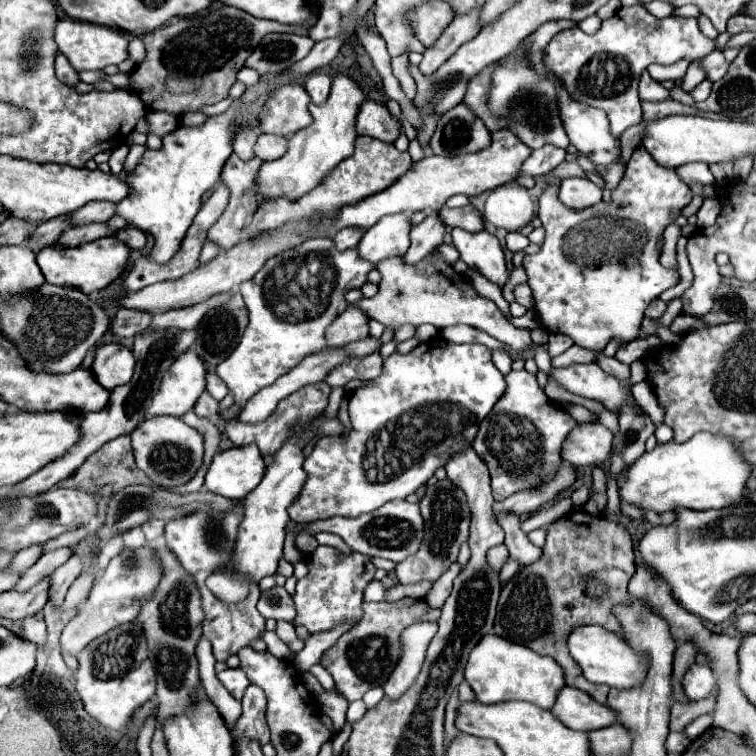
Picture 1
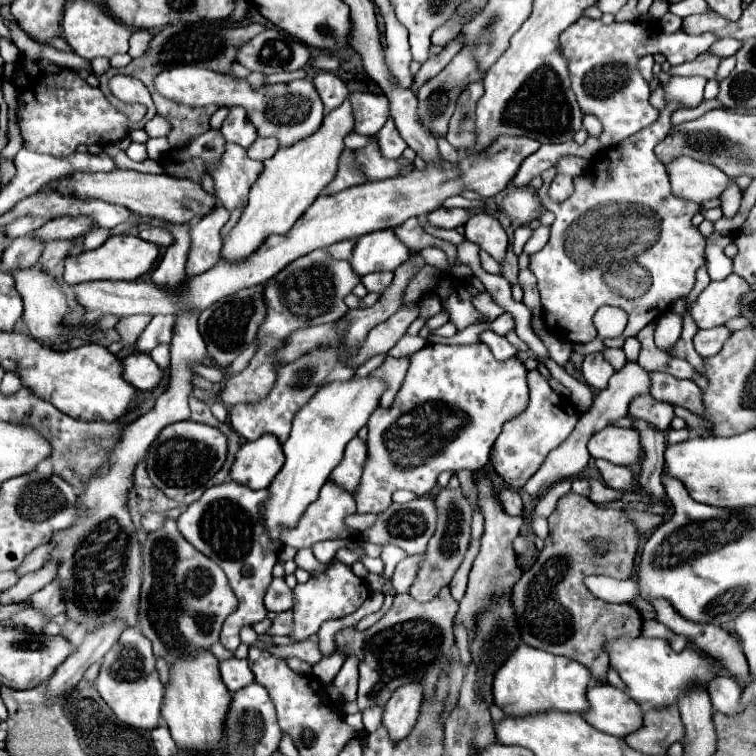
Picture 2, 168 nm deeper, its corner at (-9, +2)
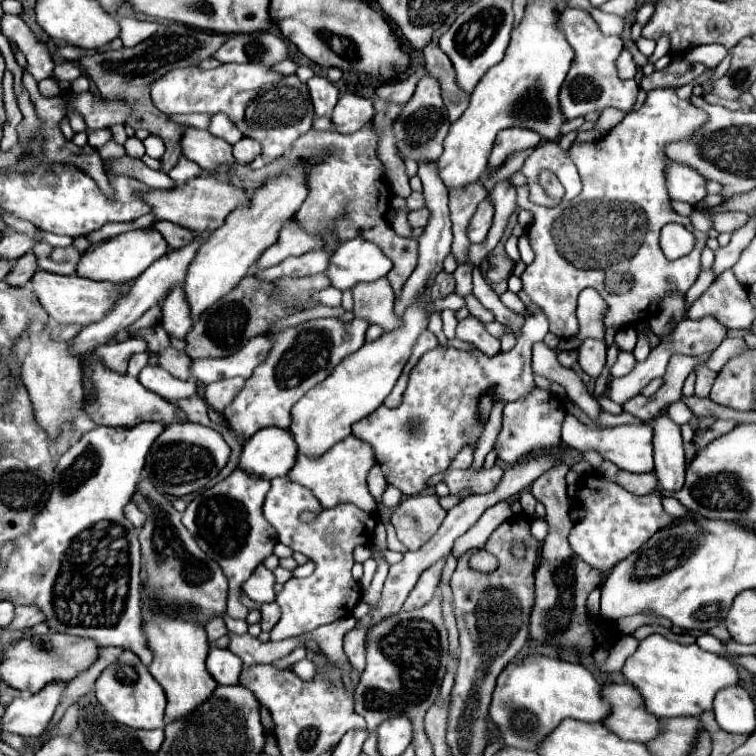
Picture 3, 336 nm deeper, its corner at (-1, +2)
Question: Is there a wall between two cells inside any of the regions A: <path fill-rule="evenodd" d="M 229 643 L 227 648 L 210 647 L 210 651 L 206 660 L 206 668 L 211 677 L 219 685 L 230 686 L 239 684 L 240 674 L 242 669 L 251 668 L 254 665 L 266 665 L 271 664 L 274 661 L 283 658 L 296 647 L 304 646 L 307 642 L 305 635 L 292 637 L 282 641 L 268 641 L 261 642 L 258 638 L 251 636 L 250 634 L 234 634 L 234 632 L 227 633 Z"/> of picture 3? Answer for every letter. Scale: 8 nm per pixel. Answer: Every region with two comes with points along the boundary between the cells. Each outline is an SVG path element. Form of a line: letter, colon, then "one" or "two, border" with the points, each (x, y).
A: two, border (226, 648), (229, 648), (241, 659), (243, 668)

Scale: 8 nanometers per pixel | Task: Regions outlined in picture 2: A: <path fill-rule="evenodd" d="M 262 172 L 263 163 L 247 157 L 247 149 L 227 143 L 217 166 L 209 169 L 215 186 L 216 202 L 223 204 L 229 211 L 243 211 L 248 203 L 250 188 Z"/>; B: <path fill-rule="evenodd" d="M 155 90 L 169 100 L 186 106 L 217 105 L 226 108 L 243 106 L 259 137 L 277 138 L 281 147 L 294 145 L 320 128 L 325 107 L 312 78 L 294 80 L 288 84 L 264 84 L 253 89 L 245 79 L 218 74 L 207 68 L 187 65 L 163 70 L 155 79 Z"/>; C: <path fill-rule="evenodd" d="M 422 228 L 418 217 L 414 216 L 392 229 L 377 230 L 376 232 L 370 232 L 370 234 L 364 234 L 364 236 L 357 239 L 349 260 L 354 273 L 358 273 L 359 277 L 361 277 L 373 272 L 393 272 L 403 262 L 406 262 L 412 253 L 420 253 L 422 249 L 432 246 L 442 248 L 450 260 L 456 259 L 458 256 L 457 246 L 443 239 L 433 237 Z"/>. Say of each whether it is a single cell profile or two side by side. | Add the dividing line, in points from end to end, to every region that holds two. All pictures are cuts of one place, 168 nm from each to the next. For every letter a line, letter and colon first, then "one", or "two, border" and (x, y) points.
A: one
B: one
C: two, border (393, 229), (395, 235), (412, 252)

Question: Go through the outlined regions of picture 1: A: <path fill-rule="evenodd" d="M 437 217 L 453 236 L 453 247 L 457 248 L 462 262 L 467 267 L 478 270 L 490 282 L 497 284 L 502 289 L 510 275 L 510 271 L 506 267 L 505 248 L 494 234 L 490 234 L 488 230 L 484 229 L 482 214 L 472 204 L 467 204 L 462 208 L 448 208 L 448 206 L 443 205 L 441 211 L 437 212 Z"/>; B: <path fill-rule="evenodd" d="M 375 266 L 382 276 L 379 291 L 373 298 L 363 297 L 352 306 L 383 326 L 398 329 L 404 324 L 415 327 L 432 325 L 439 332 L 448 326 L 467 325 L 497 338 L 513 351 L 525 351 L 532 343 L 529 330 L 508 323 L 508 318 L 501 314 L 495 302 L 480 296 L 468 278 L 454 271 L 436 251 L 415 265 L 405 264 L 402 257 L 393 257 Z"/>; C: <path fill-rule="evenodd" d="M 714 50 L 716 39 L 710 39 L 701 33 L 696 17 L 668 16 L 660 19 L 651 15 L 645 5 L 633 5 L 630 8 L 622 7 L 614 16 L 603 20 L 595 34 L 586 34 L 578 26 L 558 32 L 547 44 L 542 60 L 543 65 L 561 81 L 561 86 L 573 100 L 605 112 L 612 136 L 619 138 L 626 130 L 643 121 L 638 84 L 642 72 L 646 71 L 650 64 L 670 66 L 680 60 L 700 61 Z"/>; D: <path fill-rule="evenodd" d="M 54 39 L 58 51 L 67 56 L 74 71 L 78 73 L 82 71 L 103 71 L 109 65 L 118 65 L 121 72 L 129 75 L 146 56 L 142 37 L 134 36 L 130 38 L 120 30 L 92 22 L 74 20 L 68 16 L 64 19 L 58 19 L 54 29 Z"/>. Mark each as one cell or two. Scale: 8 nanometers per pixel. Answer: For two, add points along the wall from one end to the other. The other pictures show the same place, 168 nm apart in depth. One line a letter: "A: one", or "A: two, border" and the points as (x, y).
A: two, border (483, 229), (479, 231), (466, 231), (458, 226), (454, 227), (451, 231)
B: one
C: one
D: two, border (130, 38), (127, 45), (127, 54), (118, 65)

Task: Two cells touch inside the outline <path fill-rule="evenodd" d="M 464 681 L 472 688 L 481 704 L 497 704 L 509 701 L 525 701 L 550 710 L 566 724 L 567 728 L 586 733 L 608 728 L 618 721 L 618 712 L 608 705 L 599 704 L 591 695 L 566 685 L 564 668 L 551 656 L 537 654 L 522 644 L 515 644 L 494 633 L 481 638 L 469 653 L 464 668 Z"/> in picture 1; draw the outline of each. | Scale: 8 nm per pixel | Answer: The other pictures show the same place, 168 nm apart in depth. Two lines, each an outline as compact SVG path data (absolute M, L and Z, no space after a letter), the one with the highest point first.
M494 633L481 638L469 653L464 681L468 682L476 700L483 705L525 701L544 710L553 709L558 692L566 686L564 668L551 656L537 654L522 644L515 644Z
M569 685L557 694L556 704L550 712L566 724L567 728L586 733L608 728L618 721L618 712L608 705L599 704L591 695Z

